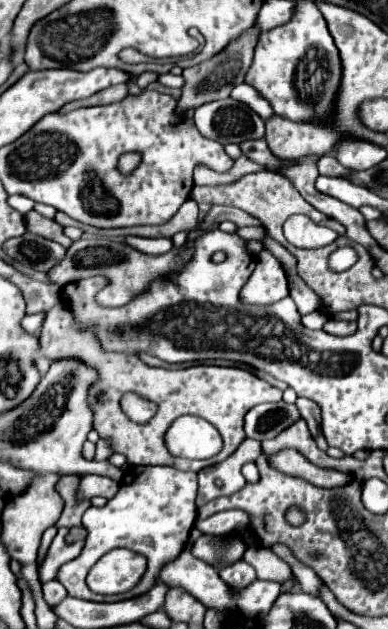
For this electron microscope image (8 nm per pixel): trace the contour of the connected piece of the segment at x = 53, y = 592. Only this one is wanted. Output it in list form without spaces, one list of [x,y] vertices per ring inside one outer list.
[[[50,580],[50,582],[44,582],[42,584],[42,592],[44,592],[44,600],[48,602],[48,606],[56,606],[58,602],[62,602],[68,594],[66,594],[66,588],[58,582],[58,580]]]

